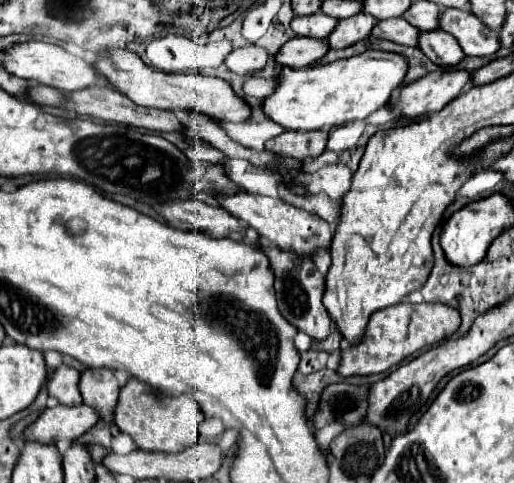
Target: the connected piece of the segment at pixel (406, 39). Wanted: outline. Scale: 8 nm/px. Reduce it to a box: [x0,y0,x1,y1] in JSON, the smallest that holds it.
[370,19,418,45]

